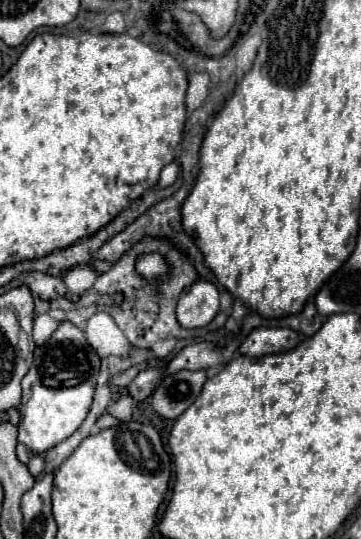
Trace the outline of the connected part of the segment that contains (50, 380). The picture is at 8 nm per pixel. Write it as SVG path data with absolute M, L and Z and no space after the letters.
M60 322L50 340L42 346L34 348L34 362L28 370L28 374L22 378L22 402L20 402L20 426L18 426L18 442L26 444L34 454L44 454L56 444L64 442L68 436L74 434L74 430L84 422L92 398L94 398L94 388L96 380L100 374L100 356L92 346L88 346L84 332L74 326L72 322Z

